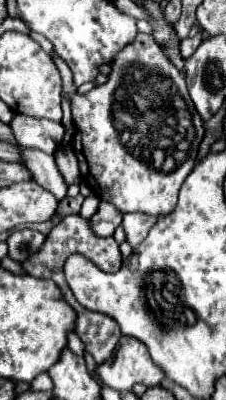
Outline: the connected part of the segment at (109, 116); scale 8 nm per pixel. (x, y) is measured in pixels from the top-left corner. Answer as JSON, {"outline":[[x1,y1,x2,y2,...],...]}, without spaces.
{"outline":[[138,33,136,41,130,43,128,47,124,47,116,59,112,61,112,73,108,77,108,83,106,85,96,85,90,93,86,95,74,95,72,101,70,101,70,107,72,107,72,119,74,119,74,127,76,127,76,135,74,135,74,141,78,143,78,147,82,147,82,151,78,151,78,157,80,157,80,173,82,173,82,179,86,181,86,185,94,191,94,193,100,193,100,199,120,207,122,211,142,211,142,213,148,213,148,215,154,215,154,217,160,217,160,215,168,215,170,211,174,211,176,207,176,201,178,201,178,191,180,191,180,185,182,181,186,179,186,175,194,169,196,165,196,155,198,155,198,143,202,141,202,135,204,135,204,123,200,119,200,115,196,113,194,109,194,103,190,101,188,97,188,89,186,89,186,79,184,79,184,73,178,71,178,67,174,67,174,63,170,63,166,59,166,55,162,55,162,49,154,43,154,39,150,35,144,35,144,33]]}

